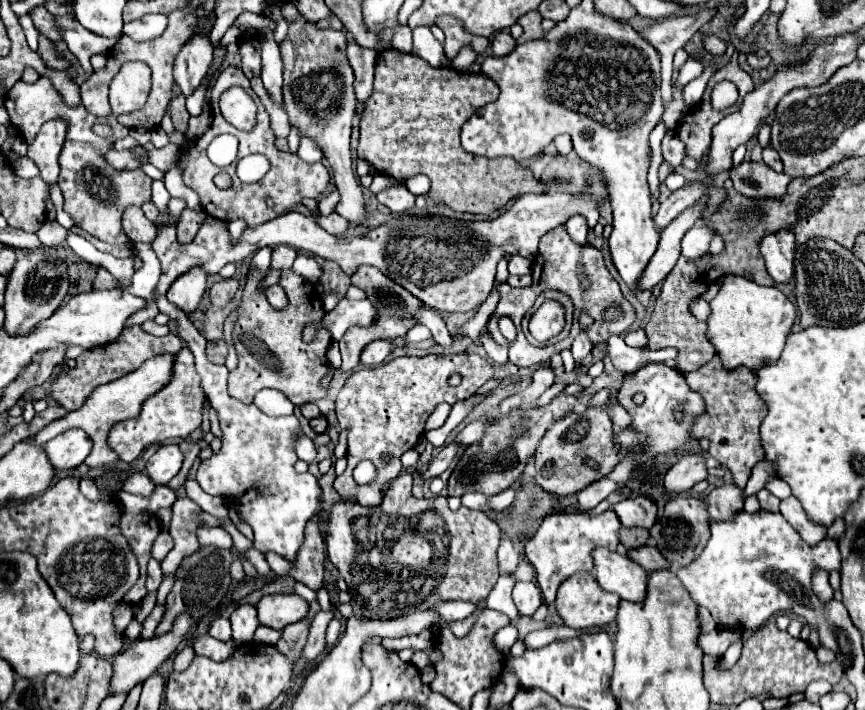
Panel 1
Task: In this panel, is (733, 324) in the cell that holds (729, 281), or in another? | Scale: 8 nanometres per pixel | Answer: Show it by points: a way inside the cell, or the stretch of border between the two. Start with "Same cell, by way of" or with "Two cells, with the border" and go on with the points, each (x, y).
Same cell, by way of (736, 319)

